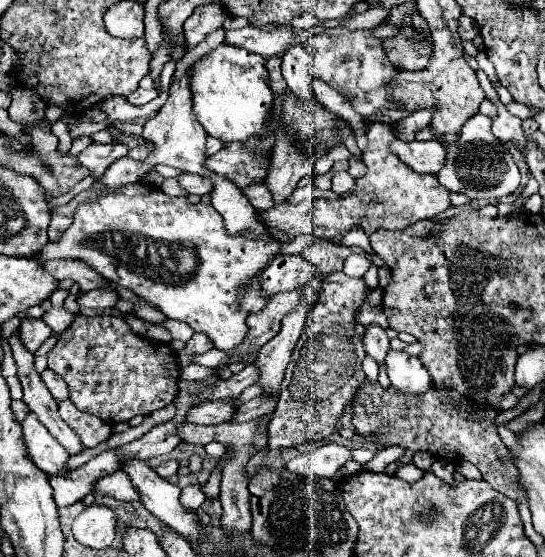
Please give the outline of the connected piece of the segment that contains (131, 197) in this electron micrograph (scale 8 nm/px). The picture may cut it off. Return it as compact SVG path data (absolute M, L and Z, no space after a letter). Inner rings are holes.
M137 181L81 203L75 211L73 225L61 235L61 241L49 241L45 249L35 253L31 259L41 263L51 259L79 259L91 265L91 269L107 281L149 301L169 319L183 321L191 325L193 331L207 333L217 349L233 351L243 343L249 329L245 323L247 313L241 309L241 293L279 253L279 241L227 233L223 217L211 205L193 205L185 197L169 197L161 189Z

